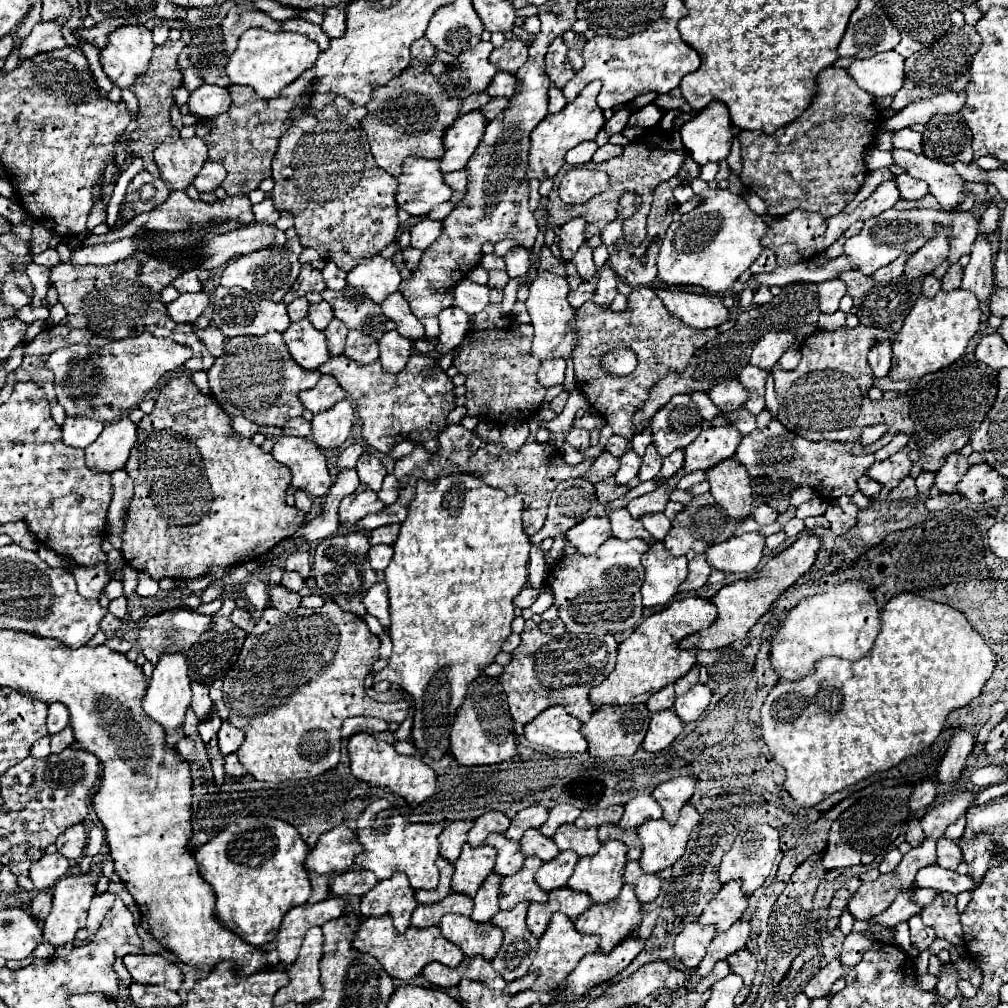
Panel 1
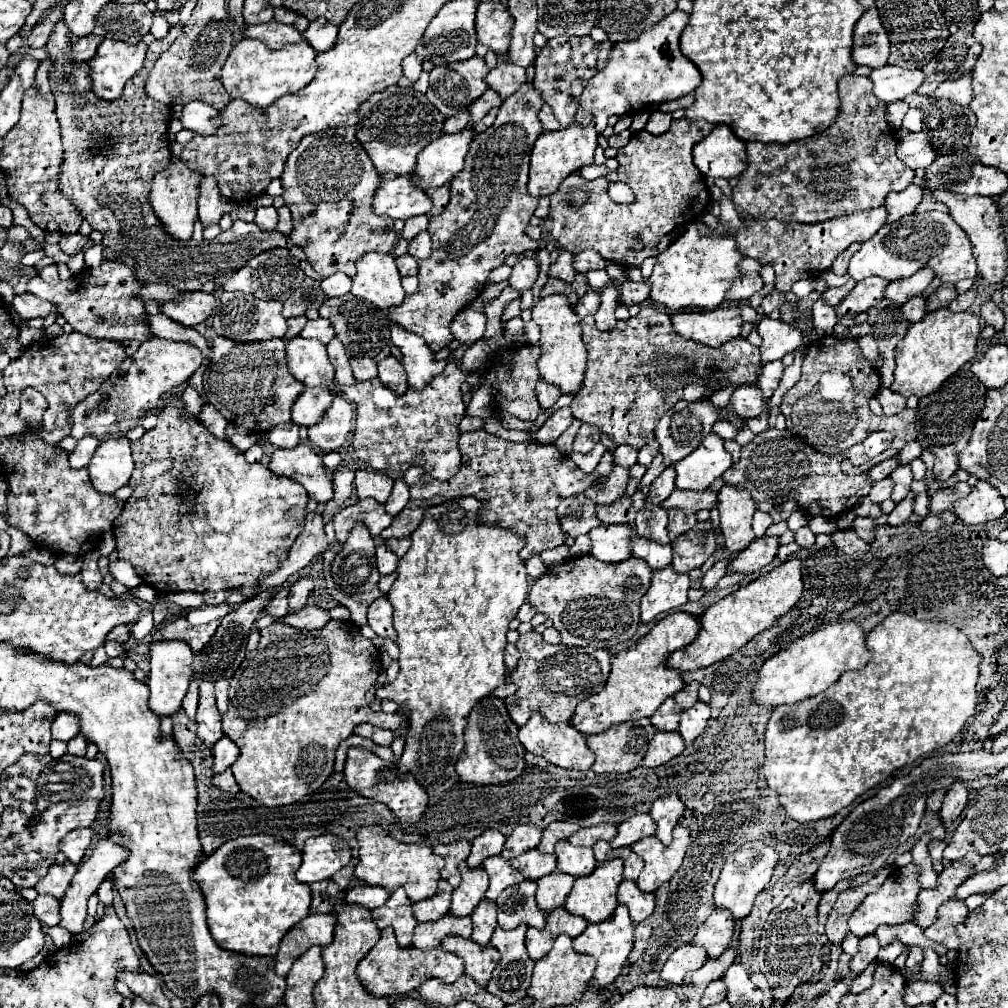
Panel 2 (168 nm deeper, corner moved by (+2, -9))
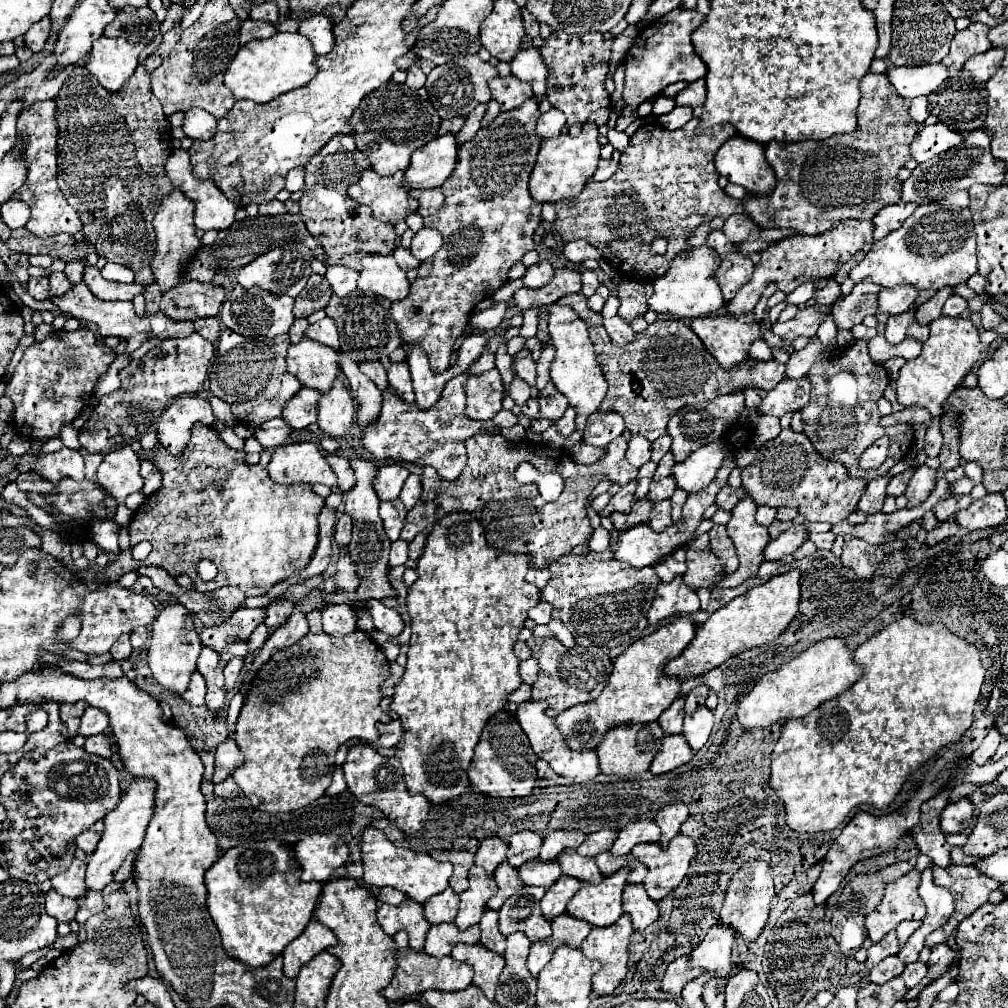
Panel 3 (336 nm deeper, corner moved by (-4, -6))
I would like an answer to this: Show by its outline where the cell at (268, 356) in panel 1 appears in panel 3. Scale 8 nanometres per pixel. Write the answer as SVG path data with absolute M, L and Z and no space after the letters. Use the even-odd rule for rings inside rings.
M222 330L218 350L208 374L210 392L230 404L238 422L248 428L258 428L270 418L282 416L286 402L302 388L300 380L286 370L288 334L274 338L244 338L232 330Z

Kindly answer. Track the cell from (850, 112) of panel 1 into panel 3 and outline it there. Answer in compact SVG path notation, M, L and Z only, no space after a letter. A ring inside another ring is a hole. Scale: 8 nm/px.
M866 74L860 80L860 106L858 106L858 128L852 134L836 134L828 140L806 140L806 142L768 142L766 162L774 170L776 186L770 194L746 194L742 198L744 212L762 228L786 228L800 234L820 234L838 224L840 220L856 218L870 220L880 208L896 204L902 196L902 182L898 180L898 170L910 160L908 146L916 134L916 122L908 116L910 100L896 96L892 84L888 84L886 74Z

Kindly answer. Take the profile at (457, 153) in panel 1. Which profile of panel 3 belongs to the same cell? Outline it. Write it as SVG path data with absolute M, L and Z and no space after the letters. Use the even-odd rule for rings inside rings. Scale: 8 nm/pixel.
M452 132L438 136L436 140L428 142L424 148L418 148L412 154L410 166L404 172L404 188L436 188L446 182L446 178L454 172L458 164L458 142Z

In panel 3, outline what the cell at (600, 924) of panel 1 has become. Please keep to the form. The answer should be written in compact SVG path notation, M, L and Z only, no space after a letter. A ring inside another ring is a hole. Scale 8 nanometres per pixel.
M622 914L614 924L604 928L592 928L588 938L582 942L586 958L598 960L602 970L592 978L592 990L600 996L612 994L628 972L628 944L634 928L628 914Z

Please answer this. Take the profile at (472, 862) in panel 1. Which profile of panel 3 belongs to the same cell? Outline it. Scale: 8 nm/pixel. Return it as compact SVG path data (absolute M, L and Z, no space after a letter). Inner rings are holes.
M472 866L468 872L468 880L470 880L470 886L468 890L460 892L460 910L454 920L460 930L472 924L478 924L486 908L486 902L496 894L496 882L492 876L484 872L484 868Z

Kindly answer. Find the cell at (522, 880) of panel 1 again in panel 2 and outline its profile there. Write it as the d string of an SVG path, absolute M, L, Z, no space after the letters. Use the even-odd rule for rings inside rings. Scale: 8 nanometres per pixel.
M522 881L518 885L506 887L496 899L498 925L502 929L514 929L522 923L526 923L528 927L536 927L536 929L546 925L546 917L536 907L534 895L536 895L534 881Z

